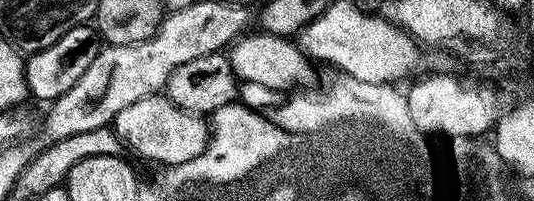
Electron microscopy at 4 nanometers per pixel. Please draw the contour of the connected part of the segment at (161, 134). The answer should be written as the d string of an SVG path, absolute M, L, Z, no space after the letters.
M162 94L146 96L140 102L132 102L115 118L112 125L114 133L134 148L143 148L146 152L159 152L162 156L175 156L175 161L190 160L205 151L208 141L208 124L201 115L191 109L173 104Z

